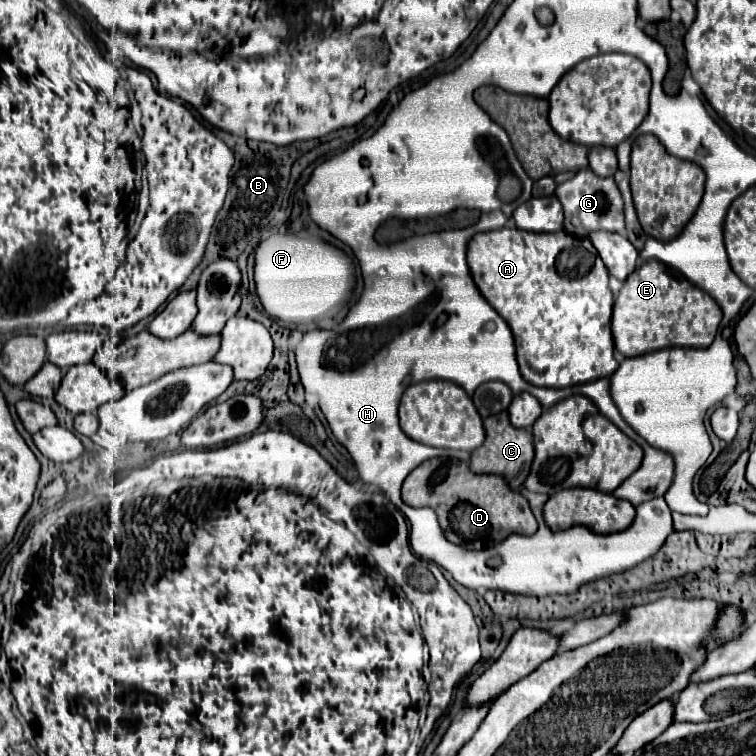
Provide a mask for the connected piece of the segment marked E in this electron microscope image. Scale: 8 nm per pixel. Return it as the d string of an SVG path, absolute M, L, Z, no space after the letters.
M647 260L625 280L615 298L611 334L615 350L623 356L641 356L669 346L707 348L717 334L719 322L721 308L707 292L693 286L681 272L657 260Z

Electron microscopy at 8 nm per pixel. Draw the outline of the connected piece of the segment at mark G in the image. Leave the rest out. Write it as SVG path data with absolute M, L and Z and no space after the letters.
M583 168L575 174L575 178L563 182L557 186L555 196L559 198L565 222L563 230L571 236L587 236L595 230L607 230L607 232L619 232L625 234L625 222L623 222L623 200L619 194L619 188L615 186L613 178L599 178L589 168Z

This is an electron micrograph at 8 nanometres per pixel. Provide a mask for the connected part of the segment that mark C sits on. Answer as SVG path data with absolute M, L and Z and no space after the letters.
M499 412L497 416L489 416L483 420L485 424L485 444L481 448L475 448L471 452L471 470L477 474L499 474L505 478L505 482L513 488L519 490L525 482L525 476L529 474L531 462L533 462L533 434L531 430L525 428L513 428L509 424L509 414Z

